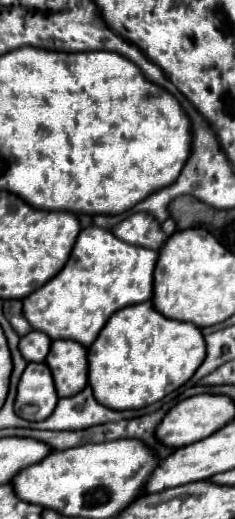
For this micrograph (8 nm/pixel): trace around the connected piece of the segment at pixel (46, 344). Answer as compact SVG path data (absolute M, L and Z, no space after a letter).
M31 331L19 341L19 351L25 361L45 361L51 347L51 339L41 331Z

